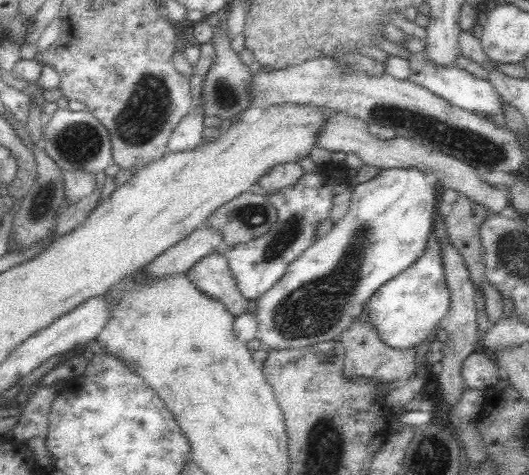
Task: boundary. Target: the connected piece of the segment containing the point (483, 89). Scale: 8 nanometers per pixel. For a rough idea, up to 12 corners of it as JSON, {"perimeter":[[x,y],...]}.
{"perimeter":[[412,54],[410,80],[479,116],[504,115],[490,82]]}

